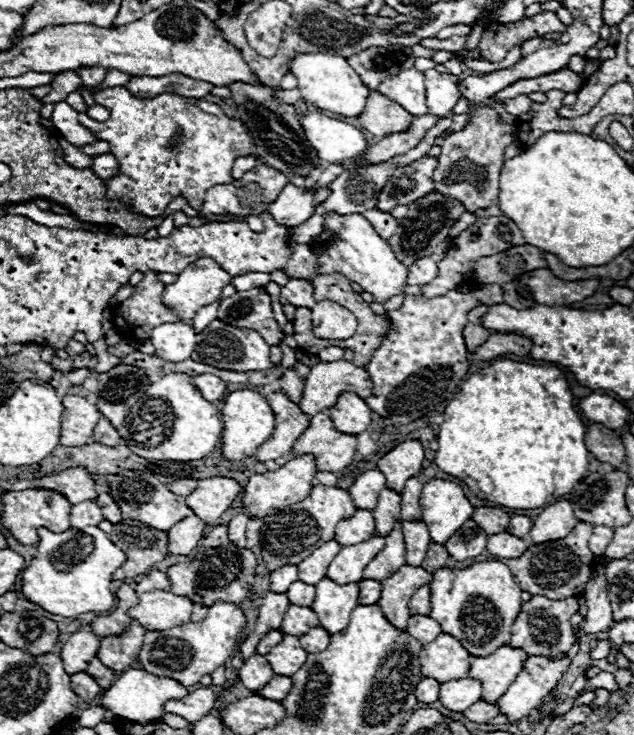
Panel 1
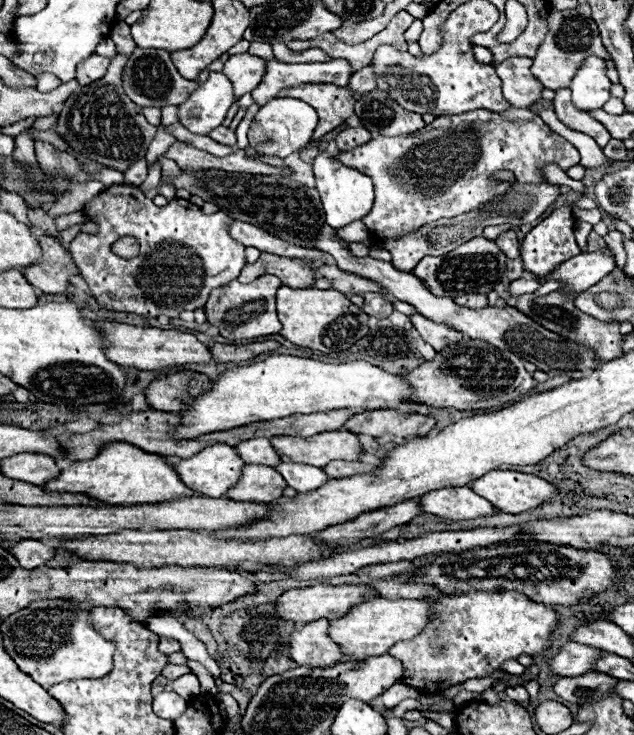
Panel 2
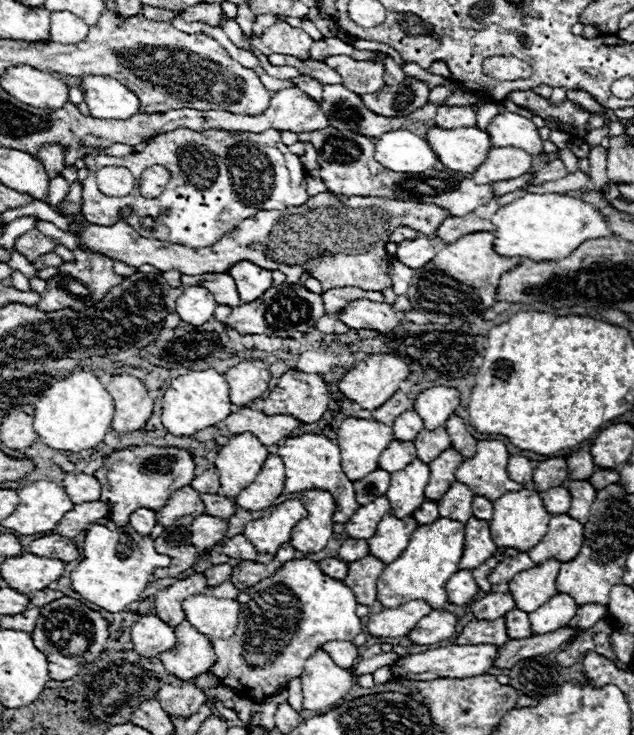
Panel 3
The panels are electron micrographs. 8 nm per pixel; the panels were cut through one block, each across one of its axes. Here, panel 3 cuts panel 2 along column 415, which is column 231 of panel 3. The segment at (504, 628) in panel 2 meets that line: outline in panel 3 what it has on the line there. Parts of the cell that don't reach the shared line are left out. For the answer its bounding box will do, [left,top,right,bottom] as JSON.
[210,558,364,702]

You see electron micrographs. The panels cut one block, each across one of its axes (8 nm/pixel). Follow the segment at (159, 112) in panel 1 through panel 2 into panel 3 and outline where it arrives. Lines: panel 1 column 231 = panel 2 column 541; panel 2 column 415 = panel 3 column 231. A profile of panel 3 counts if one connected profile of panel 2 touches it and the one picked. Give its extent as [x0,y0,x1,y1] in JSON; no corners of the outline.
[82,128,308,248]

